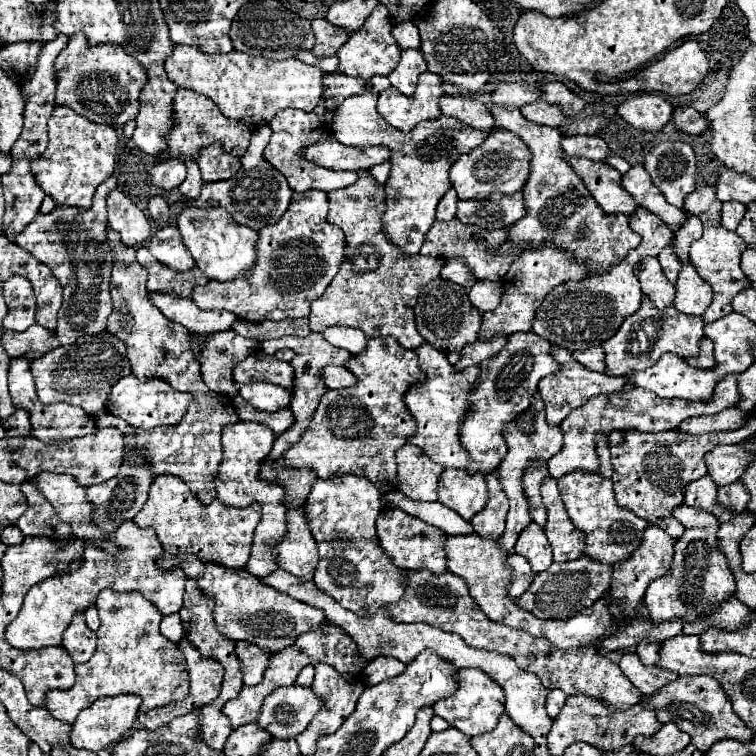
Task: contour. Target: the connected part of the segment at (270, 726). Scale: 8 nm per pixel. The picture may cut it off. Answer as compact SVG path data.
M285 686L265 698L259 714L259 724L269 730L273 738L297 738L313 716L325 706L321 698L307 686Z

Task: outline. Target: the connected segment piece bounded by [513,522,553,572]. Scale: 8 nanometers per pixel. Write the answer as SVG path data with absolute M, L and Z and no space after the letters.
M531 522L517 538L515 542L515 554L521 554L529 560L529 564L533 564L535 572L543 572L551 566L551 550L549 550L549 542L545 536L545 530Z

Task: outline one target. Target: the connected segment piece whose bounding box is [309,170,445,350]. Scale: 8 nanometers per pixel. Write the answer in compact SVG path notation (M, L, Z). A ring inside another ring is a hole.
M361 170L361 178L355 186L335 190L329 196L329 222L341 226L347 238L345 262L341 272L327 286L325 294L311 304L309 326L313 332L325 332L331 326L351 326L363 330L369 338L393 336L403 348L415 350L425 340L417 332L413 308L419 292L435 278L445 264L443 258L405 254L383 232L381 220L385 214L385 194L377 186L369 170ZM363 256L375 256L375 266Z

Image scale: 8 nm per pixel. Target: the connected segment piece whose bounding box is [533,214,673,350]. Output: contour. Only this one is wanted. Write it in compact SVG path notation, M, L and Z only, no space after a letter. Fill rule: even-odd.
M633 214L629 216L629 226L641 236L641 244L605 274L593 274L579 282L569 280L555 286L535 312L535 334L549 340L553 346L561 346L567 350L583 350L589 346L601 346L619 330L627 316L637 312L643 292L635 276L635 264L645 256L657 256L671 242L673 230L655 214Z

